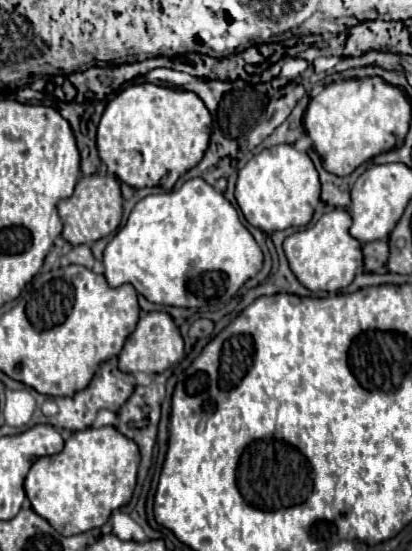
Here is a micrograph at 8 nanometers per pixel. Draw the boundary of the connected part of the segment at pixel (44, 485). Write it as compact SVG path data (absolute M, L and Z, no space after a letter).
M87 427L75 431L61 453L39 457L25 479L27 497L43 519L61 535L77 535L107 523L113 509L131 501L139 467L139 447L115 427Z

